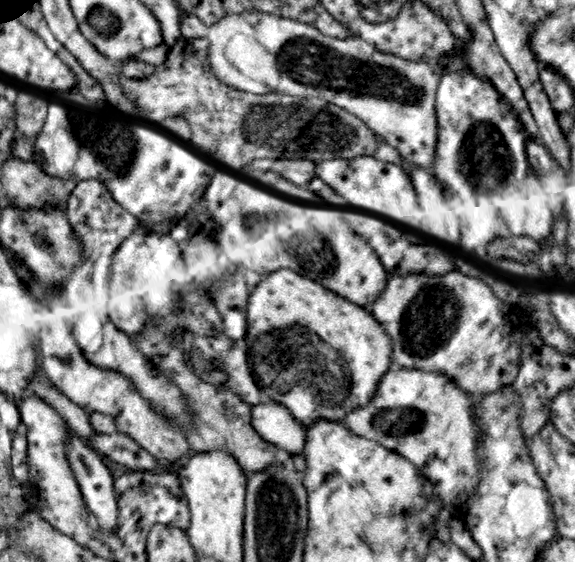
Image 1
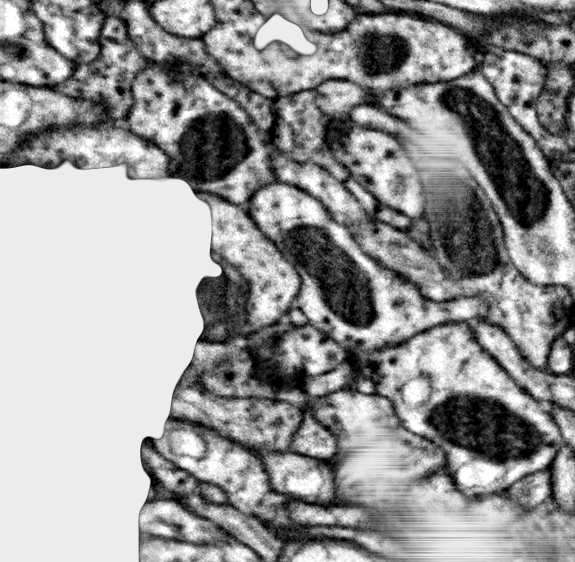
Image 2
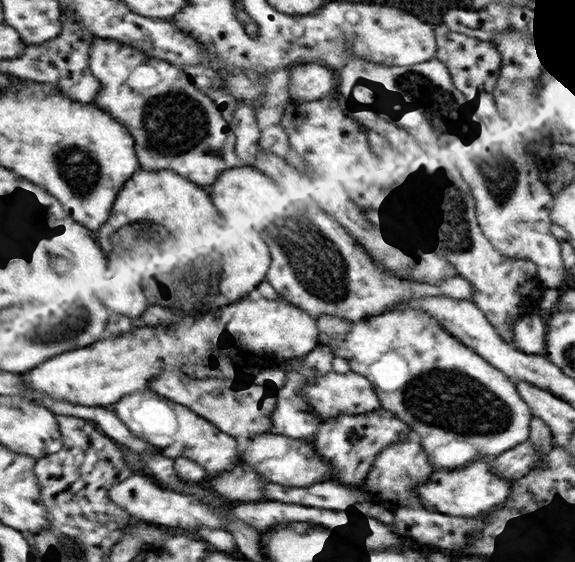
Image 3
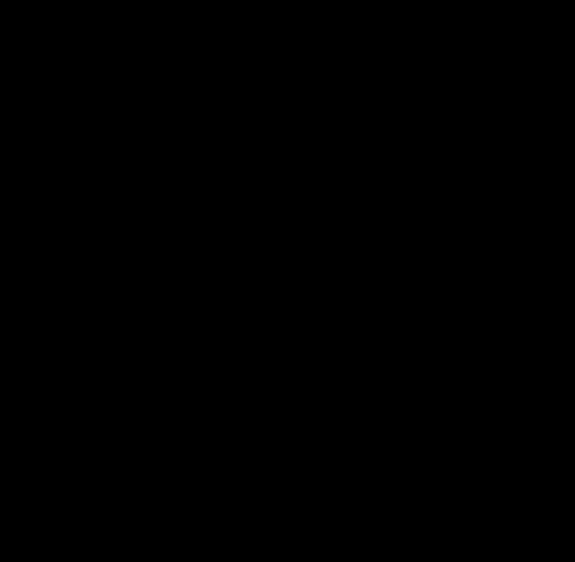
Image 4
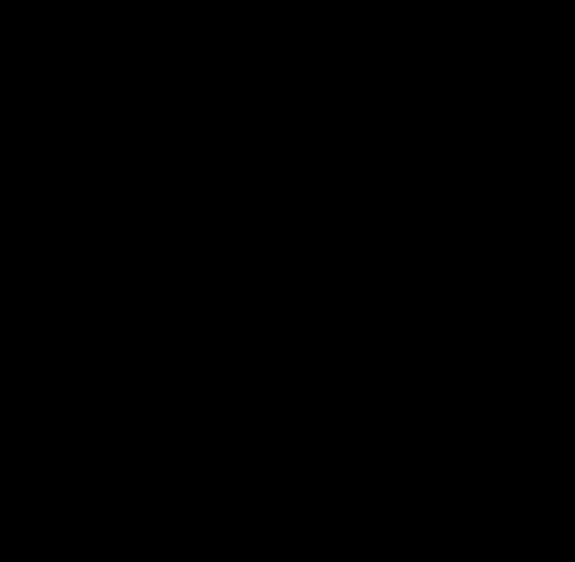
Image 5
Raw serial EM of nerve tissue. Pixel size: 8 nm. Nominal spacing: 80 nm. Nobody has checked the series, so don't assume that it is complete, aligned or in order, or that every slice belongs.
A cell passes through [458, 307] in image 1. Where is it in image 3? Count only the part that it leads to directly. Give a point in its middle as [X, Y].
[177, 127]

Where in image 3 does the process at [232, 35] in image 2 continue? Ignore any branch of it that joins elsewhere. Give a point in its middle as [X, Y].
[330, 37]

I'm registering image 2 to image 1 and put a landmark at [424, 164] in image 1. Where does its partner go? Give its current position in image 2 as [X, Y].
[390, 113]

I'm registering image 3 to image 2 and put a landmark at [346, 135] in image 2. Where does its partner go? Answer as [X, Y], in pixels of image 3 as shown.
[305, 120]

